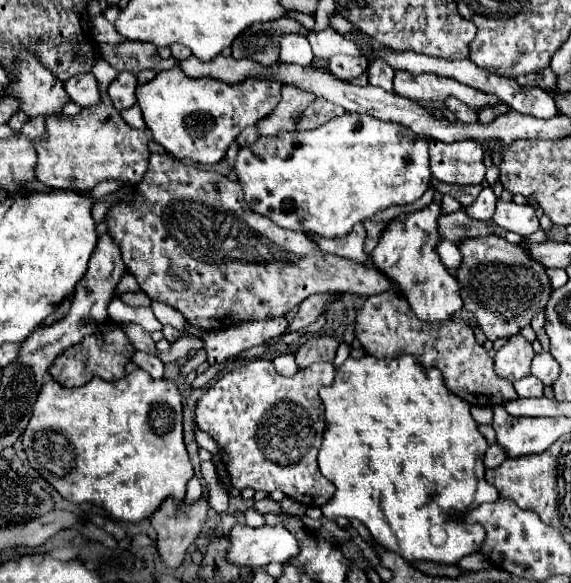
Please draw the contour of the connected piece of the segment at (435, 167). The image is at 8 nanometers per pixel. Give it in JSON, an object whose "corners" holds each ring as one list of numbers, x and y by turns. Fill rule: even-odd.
{"corners":[[431,140,429,156,431,172,439,182,465,186,481,184,485,178,483,146,473,140,461,140,451,144]]}

